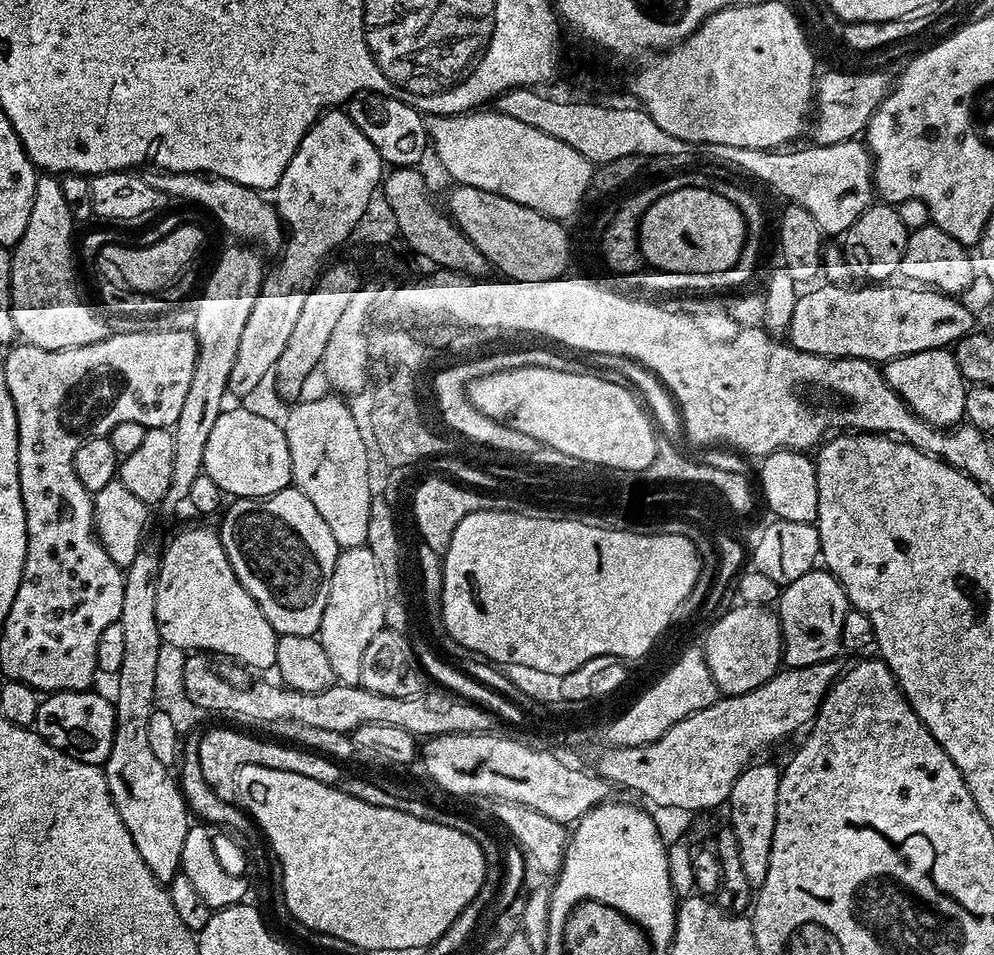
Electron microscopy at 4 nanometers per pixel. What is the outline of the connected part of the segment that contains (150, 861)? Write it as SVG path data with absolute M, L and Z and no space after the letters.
M148 546L141 547L139 554L134 558L134 562L127 565L124 573L122 614L118 622L122 626L122 638L126 645L126 654L122 657L122 666L118 673L120 685L116 688L116 696L114 695L116 733L114 734L110 754L102 767L114 806L118 810L126 830L130 830L130 838L134 838L134 846L138 850L138 854L142 854L142 860L146 862L146 866L150 866L150 874L154 874L154 878L158 878L161 884L167 886L180 872L182 846L186 843L186 834L190 827L190 813L188 804L184 801L183 794L180 793L177 777L173 773L171 776L168 773L171 772L169 765L158 762L156 755L150 751L150 746L154 742L150 714L157 707L156 671L160 668L160 648L162 649L162 641L158 634L158 618L154 618L154 602L158 602L160 558L161 553L159 551L155 552L154 549L148 548Z

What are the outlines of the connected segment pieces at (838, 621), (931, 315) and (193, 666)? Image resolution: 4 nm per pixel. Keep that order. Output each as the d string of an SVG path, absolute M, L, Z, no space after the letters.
M817 566L812 571L802 574L802 578L794 578L794 582L783 585L778 601L783 663L787 667L797 668L837 659L842 652L842 622L848 611L850 611L850 605L843 586L837 582L831 572L823 567Z
M888 282L879 286L856 286L860 288L839 288L836 284L828 284L825 288L801 291L796 297L794 314L786 333L791 347L815 356L887 362L906 354L918 354L922 350L948 348L972 334L977 327L977 317L963 304L963 299L923 286L892 286Z
M192 654L184 664L184 692L200 708L208 712L229 712L244 720L257 720L260 724L276 724L279 720L293 720L320 732L344 732L350 734L358 726L381 724L398 726L411 736L427 738L430 736L449 736L463 732L491 733L497 717L476 702L469 702L447 690L432 686L410 698L393 698L390 694L374 694L359 684L335 683L321 692L296 692L279 683L267 684L260 680L249 688L239 688L231 684L218 669L212 665L213 657L208 654Z

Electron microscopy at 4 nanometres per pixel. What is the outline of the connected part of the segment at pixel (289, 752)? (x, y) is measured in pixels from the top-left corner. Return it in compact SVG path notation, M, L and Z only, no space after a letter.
M212 728L209 730L208 733L203 733L203 735L200 736L200 745L198 746L198 762L202 762L202 774L206 777L206 782L210 782L210 790L214 790L214 794L218 794L218 798L226 798L227 800L232 800L234 796L234 777L237 772L240 772L245 768L246 766L267 766L267 764L292 764L292 768L308 768L308 774L306 778L314 778L318 782L324 783L326 780L332 780L336 786L339 786L344 789L344 791L348 792L352 796L355 792L360 792L360 784L356 784L356 781L359 780L360 776L356 774L348 774L347 776L344 776L344 772L342 769L339 768L338 765L335 764L332 760L327 760L324 756L319 756L316 752L303 752L300 748L291 748L288 744L275 744L272 740L259 740L256 736L247 736L244 732L235 732L232 728Z

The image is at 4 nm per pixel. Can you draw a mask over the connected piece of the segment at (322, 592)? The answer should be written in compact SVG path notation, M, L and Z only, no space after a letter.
M295 486L286 487L273 496L259 500L236 498L231 503L229 508L227 505L223 509L224 521L218 527L218 535L238 582L242 582L254 602L258 602L262 614L266 614L270 626L277 634L316 636L326 602L330 598L330 578L334 574L338 555L338 545L334 534L330 534L330 526L326 526L326 518L318 514L314 502L310 502L310 498L306 498L306 494L302 494Z

